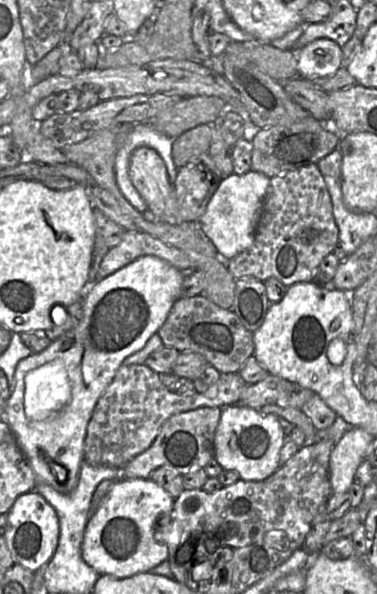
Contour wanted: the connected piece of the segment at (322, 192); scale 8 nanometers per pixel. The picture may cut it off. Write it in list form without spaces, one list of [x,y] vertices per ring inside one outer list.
[[[316,163],[270,178],[262,215],[253,244],[235,257],[226,260],[228,271],[235,279],[254,277],[261,281],[280,280],[286,287],[298,282],[313,281],[322,260],[339,244],[339,229],[333,215],[331,195]]]

